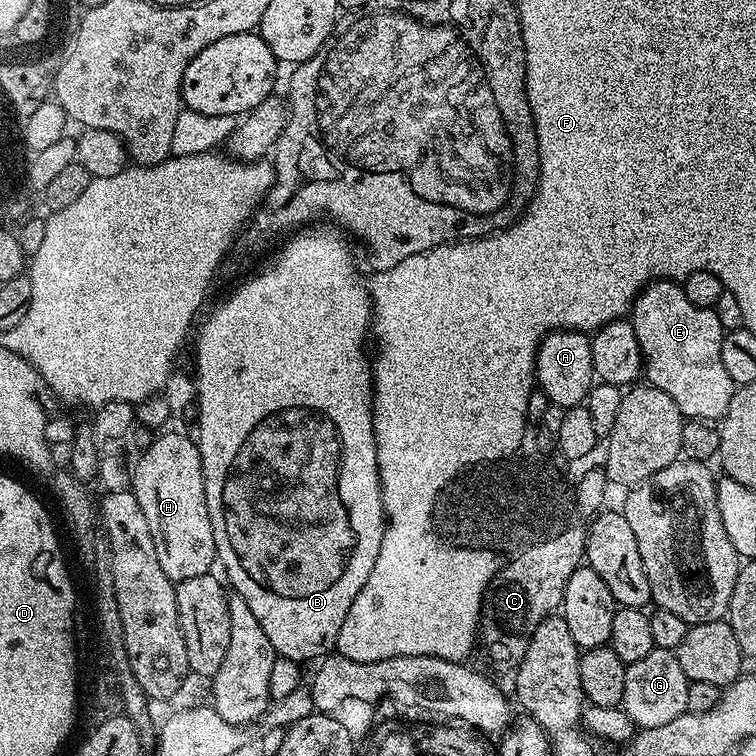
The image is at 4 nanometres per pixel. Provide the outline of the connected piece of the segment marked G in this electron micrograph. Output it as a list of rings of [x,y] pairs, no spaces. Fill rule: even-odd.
[[[652,648],[646,658],[638,658],[638,662],[626,667],[626,687],[622,690],[622,702],[620,707],[636,723],[637,729],[663,726],[671,722],[684,712],[688,711],[686,694],[688,693],[689,681],[678,662],[675,651],[666,648]]]

